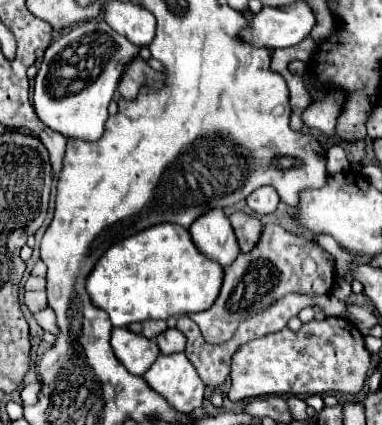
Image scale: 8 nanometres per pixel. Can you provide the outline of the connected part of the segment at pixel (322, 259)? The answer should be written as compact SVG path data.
M265 224L255 248L247 254L239 254L237 260L225 268L223 286L215 304L207 312L191 314L191 318L199 324L209 344L221 344L235 336L239 322L269 308L275 300L281 300L289 292L311 296L329 294L335 278L335 258L315 240L309 240L309 234L295 236L277 224Z

